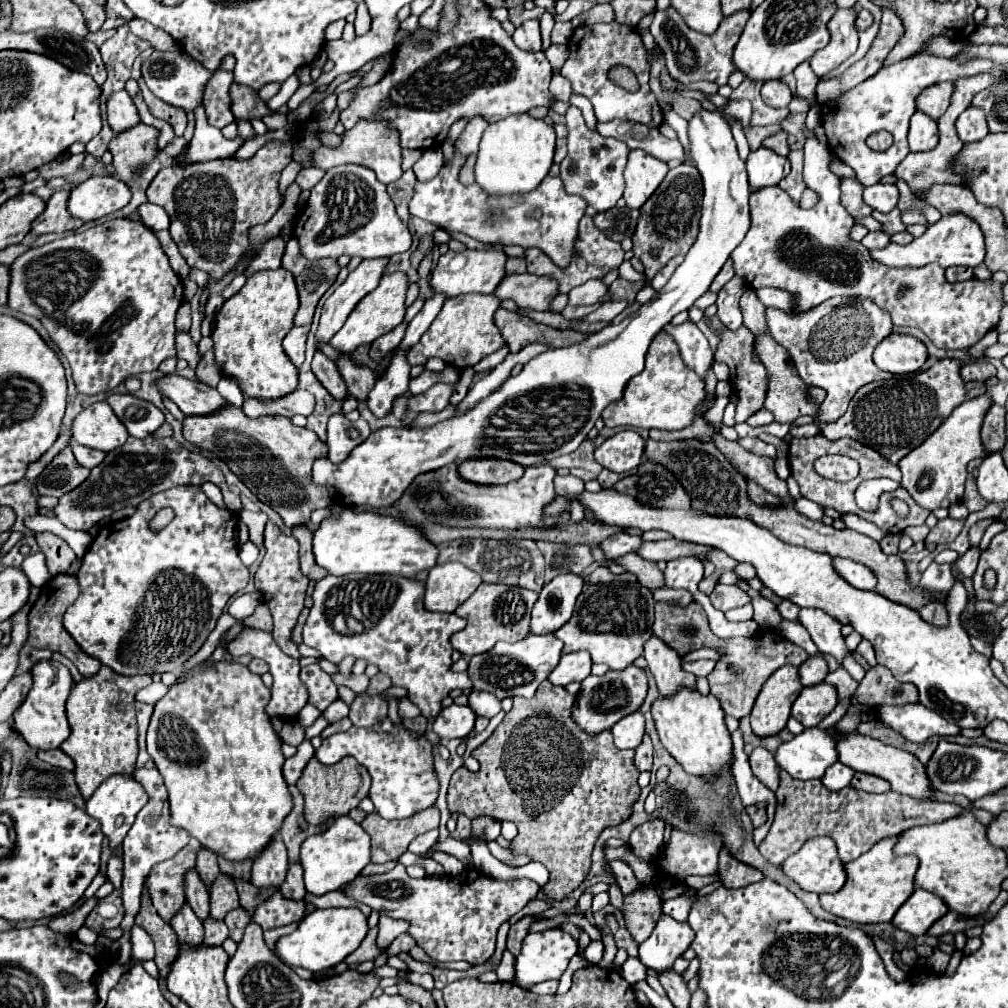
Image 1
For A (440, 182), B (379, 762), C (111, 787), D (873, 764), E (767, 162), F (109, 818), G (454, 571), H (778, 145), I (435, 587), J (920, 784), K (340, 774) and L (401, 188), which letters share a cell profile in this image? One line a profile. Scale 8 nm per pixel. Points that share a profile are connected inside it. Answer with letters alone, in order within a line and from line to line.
A
B
C F
D J
E
G I
H
K
L

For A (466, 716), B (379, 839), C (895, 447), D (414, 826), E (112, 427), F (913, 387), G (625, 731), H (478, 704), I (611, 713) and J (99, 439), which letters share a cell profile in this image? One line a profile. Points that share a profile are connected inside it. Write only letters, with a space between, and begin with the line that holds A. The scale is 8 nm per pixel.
A
B D
C F
E J
G
H
I

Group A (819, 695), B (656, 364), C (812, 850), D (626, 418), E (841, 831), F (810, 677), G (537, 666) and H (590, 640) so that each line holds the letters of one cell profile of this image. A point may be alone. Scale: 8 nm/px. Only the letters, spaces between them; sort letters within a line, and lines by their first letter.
A
B D
C
E
F
G
H

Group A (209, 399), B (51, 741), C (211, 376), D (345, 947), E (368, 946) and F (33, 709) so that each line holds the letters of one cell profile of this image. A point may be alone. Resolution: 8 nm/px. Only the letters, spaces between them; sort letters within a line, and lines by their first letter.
A
B F
C
D
E

